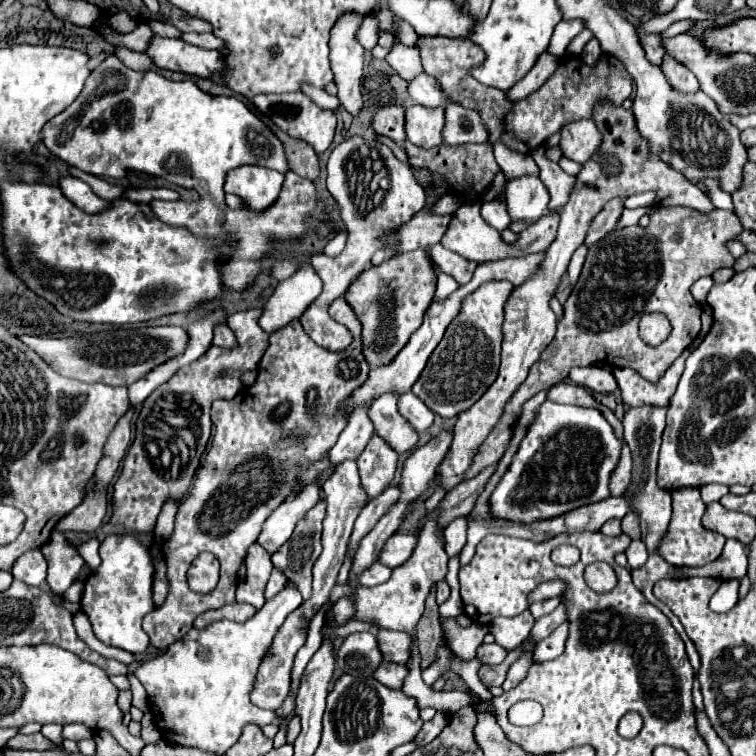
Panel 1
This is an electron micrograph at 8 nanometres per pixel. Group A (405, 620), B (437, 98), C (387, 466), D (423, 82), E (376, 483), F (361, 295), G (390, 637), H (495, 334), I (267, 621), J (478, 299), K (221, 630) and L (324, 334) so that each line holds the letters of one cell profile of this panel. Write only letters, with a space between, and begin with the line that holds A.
A
B D
C E
F
G
H J
I K
L

